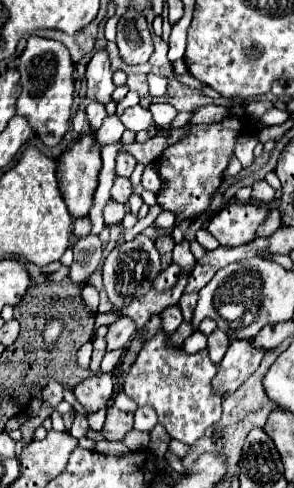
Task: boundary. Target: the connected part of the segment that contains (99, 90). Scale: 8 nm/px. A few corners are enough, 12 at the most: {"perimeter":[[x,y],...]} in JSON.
{"perimeter":[[98,50],[86,66],[90,100],[110,102],[114,92],[110,58]]}

